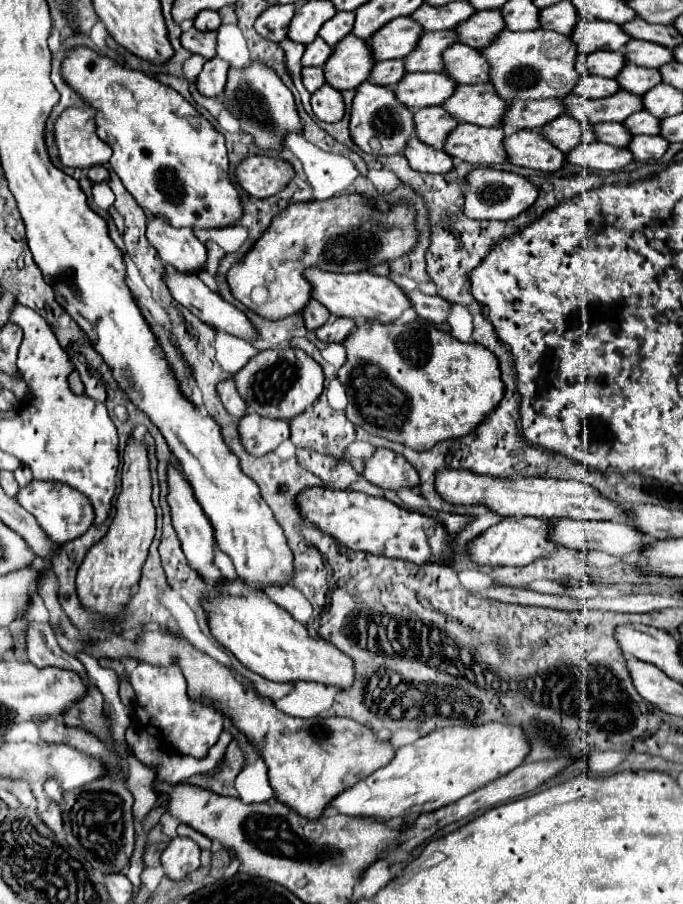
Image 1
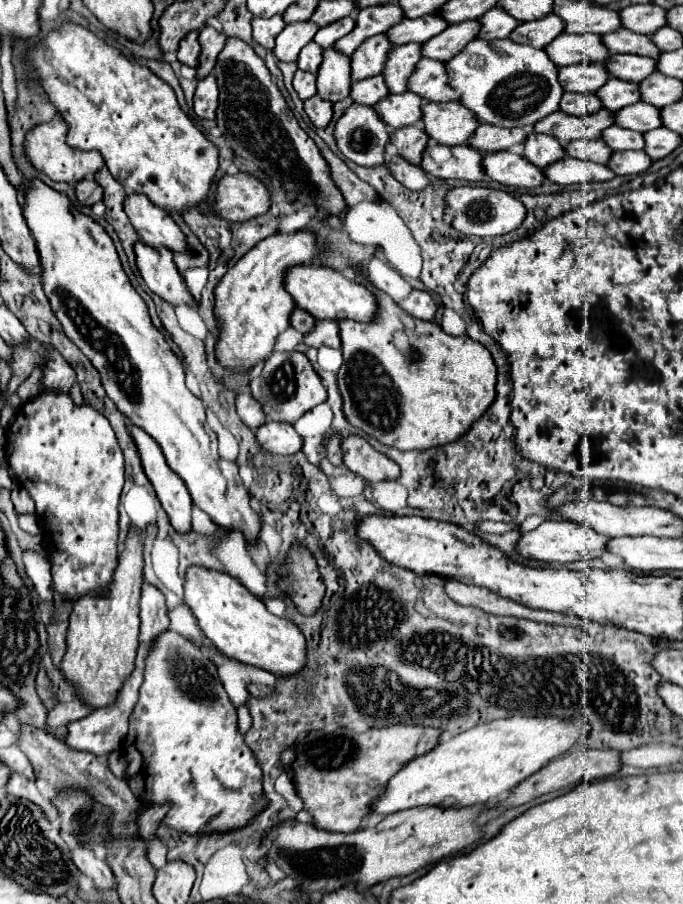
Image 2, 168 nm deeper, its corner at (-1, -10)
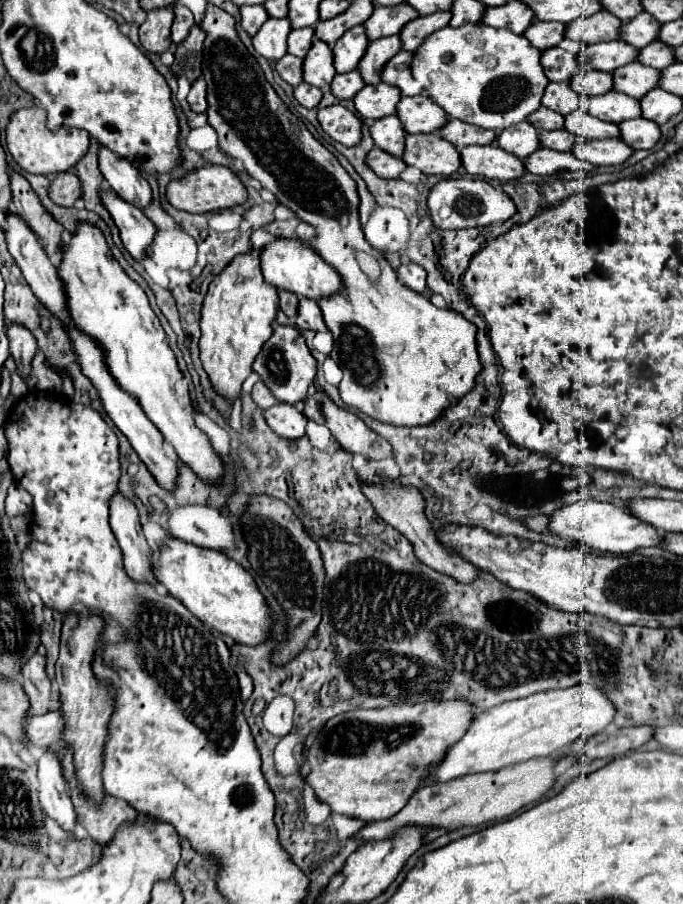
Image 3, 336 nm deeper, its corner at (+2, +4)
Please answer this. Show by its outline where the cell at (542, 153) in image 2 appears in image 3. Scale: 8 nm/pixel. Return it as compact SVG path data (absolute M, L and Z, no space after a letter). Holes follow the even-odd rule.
M519 122L519 124L513 124L509 126L507 130L503 130L499 136L497 136L497 144L509 152L509 154L515 154L517 158L525 160L529 158L529 154L533 154L535 150L541 148L541 140L539 140L539 134L537 130L527 122Z

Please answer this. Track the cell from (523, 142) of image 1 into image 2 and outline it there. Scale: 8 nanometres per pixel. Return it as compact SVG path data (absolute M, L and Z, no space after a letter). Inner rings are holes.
M492 152L482 160L484 174L502 184L514 188L536 188L544 182L544 172L512 152Z

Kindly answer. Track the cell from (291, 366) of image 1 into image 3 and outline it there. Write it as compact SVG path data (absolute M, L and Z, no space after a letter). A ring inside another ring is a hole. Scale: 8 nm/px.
M275 326L273 336L263 344L261 352L257 354L253 362L253 372L257 372L263 380L263 384L271 390L271 394L279 402L297 404L307 398L307 390L311 384L315 384L317 376L317 360L311 356L305 338L297 328L291 326Z

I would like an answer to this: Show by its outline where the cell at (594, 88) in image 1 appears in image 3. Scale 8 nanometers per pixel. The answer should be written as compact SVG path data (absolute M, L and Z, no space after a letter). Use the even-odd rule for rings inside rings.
M549 82L545 88L543 106L557 110L559 114L571 114L575 110L587 110L587 98L577 94L569 82Z

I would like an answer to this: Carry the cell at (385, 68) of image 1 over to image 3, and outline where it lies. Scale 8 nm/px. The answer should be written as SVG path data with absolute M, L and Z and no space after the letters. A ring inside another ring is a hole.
M351 70L345 74L337 74L331 82L331 92L339 98L339 100L347 100L353 98L361 88L365 86L359 70Z

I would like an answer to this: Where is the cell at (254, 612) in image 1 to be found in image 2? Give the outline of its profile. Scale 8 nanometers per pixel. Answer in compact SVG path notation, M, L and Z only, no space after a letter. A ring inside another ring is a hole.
M202 566L188 568L184 578L184 602L198 618L202 632L226 656L274 674L290 676L304 668L306 642L300 628L286 618L270 614L258 596L254 596L226 572L208 570Z

